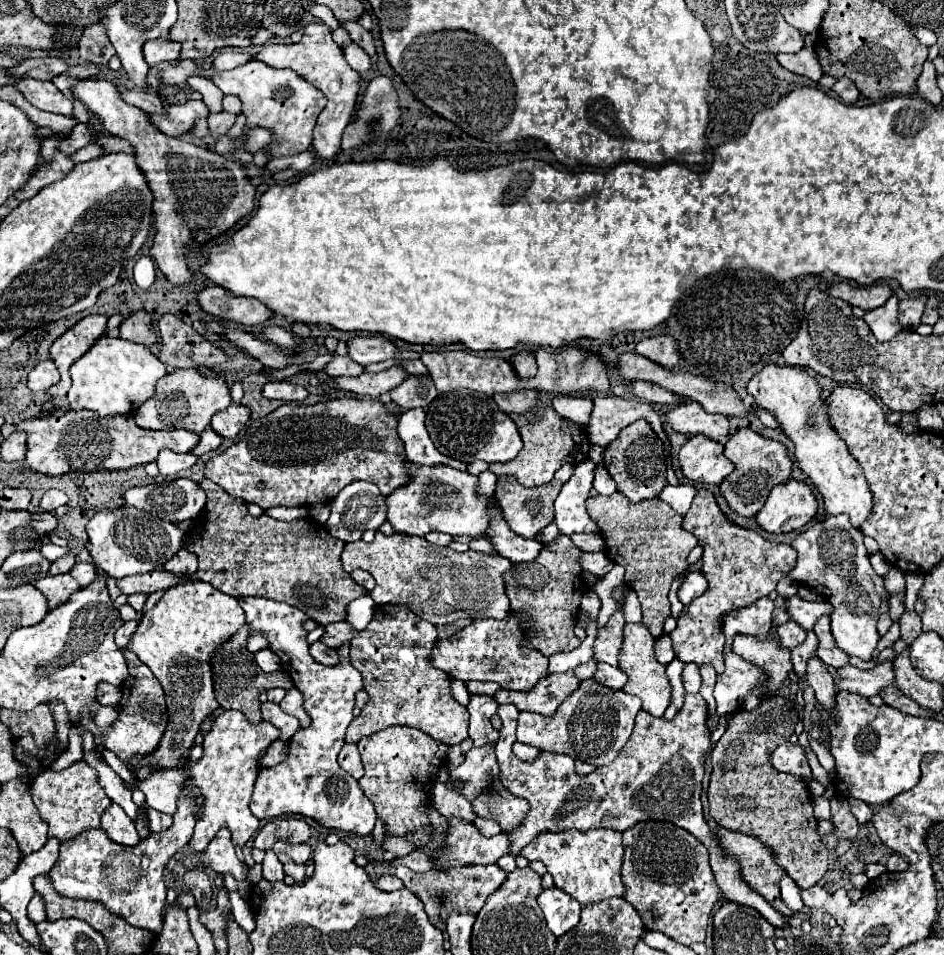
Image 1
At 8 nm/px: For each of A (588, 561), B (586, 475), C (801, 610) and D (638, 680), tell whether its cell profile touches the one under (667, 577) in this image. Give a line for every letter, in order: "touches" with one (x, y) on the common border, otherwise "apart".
A: touches (609, 557)
B: touches (591, 516)
C: apart
D: touches (648, 629)

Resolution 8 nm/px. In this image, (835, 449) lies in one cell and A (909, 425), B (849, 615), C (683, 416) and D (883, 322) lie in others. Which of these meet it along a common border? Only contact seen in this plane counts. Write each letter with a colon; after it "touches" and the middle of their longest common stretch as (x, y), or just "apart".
A: apart
B: touches (849, 519)
C: apart
D: apart

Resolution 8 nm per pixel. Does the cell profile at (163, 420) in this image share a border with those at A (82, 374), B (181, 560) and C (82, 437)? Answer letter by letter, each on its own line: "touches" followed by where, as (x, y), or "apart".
A: touches (154, 391)
B: apart
C: touches (161, 429)

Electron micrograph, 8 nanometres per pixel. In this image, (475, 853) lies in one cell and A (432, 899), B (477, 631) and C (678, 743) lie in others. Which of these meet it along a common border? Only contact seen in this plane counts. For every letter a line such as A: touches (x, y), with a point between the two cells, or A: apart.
A: touches (464, 865)
B: apart
C: touches (509, 843)

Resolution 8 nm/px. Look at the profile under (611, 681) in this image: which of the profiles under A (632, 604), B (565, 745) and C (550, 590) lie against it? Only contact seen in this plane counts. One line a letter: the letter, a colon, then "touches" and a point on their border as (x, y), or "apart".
A: apart
B: touches (604, 685)
C: apart

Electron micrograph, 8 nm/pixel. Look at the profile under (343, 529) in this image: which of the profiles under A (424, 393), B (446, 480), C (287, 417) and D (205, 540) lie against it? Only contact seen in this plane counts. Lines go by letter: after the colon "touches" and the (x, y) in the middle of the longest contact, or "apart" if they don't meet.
A: apart
B: touches (387, 508)
C: touches (360, 480)
D: touches (334, 536)

